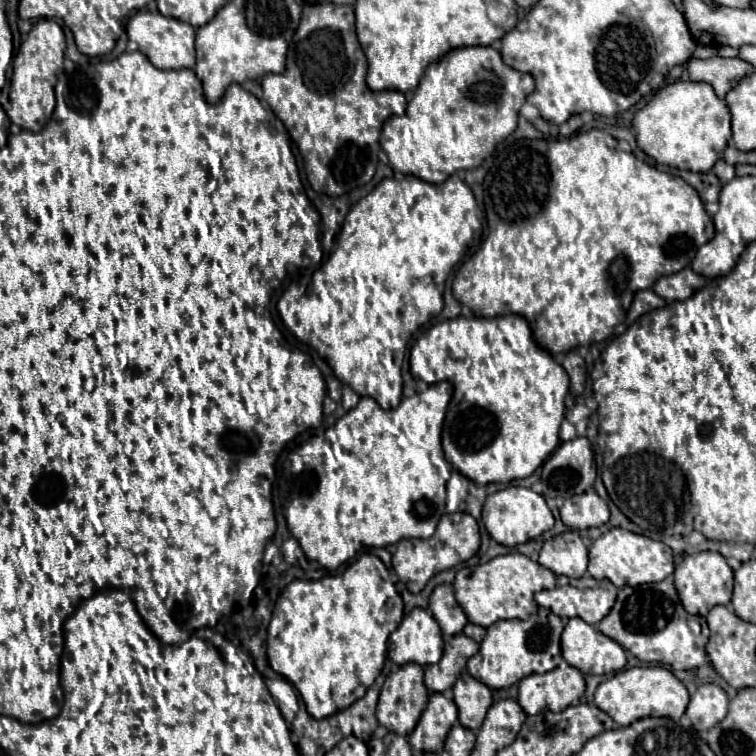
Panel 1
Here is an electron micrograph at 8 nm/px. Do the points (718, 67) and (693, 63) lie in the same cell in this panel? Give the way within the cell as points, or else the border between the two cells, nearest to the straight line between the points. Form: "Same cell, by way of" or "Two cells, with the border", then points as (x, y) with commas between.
Same cell, by way of (706, 68)

